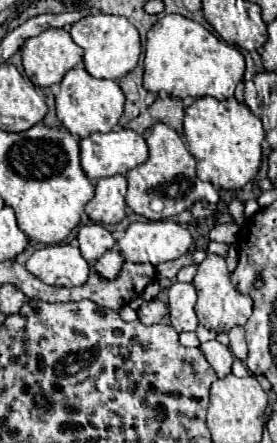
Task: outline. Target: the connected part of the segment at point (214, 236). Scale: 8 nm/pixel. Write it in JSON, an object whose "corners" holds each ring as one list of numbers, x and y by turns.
{"corners":[[220,223,210,231,210,239,232,245,238,239,238,231,240,231,240,225,236,225,236,223]]}

